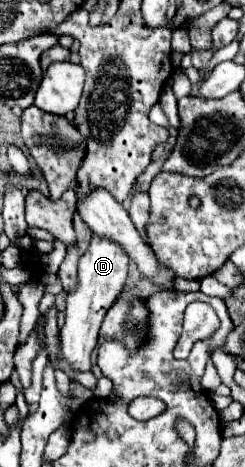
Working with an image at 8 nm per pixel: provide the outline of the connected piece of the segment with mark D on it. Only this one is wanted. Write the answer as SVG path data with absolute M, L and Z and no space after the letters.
M92 234L90 246L86 254L80 258L78 266L78 288L66 298L66 324L60 330L62 340L62 356L74 372L90 372L92 370L92 350L98 344L100 324L104 320L106 310L118 298L126 276L128 276L128 254L118 242L110 238L100 238L100 234Z

